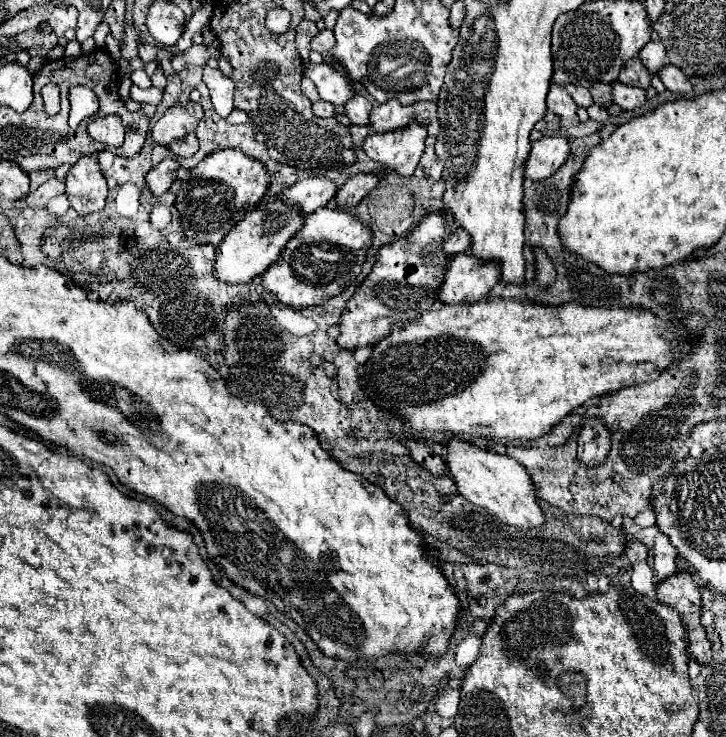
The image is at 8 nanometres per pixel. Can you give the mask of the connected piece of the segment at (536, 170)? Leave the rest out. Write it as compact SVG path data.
M545 136L531 144L531 154L525 162L525 176L545 180L555 174L569 156L569 140L563 136Z

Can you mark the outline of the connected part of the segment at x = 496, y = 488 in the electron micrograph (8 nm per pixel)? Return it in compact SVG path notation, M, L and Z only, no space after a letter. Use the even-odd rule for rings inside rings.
M455 436L447 440L445 448L447 448L445 464L449 468L451 480L457 484L457 490L463 498L489 510L491 516L511 526L527 528L527 512L537 512L537 514L531 514L531 526L537 528L545 522L545 516L535 498L535 486L527 470L519 462L511 460L509 456L499 456L499 454L481 450L479 446L465 442L461 438L455 438Z

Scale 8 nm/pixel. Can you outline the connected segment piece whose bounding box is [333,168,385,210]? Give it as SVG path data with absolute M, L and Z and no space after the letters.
M381 168L379 174L357 174L357 176L349 178L339 188L339 192L337 192L335 200L333 200L333 206L343 208L343 210L355 208L361 202L361 198L365 198L379 184L379 180L381 180L383 174L385 174L385 170Z

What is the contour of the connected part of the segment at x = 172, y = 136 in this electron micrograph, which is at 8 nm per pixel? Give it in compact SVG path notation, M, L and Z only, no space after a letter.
M195 102L175 104L153 126L153 132L151 132L153 140L157 144L169 146L173 140L183 138L187 132L195 132L195 126L199 124L201 118L203 118L201 104L195 104Z

